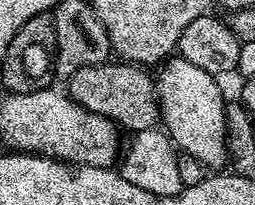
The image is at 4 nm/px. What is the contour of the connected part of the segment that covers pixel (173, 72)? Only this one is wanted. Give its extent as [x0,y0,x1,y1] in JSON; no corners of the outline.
[155,57,229,169]

